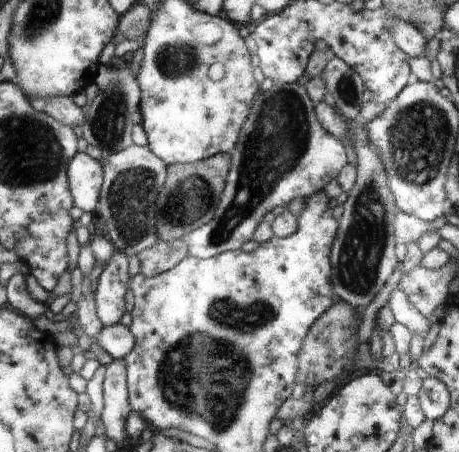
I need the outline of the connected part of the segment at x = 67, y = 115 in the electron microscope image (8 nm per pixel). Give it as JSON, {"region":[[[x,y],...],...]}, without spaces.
{"region":[[[55,96],[49,99],[32,100],[33,107],[41,113],[46,113],[60,121],[63,125],[81,125],[85,118],[82,110],[72,101],[69,96]]]}

